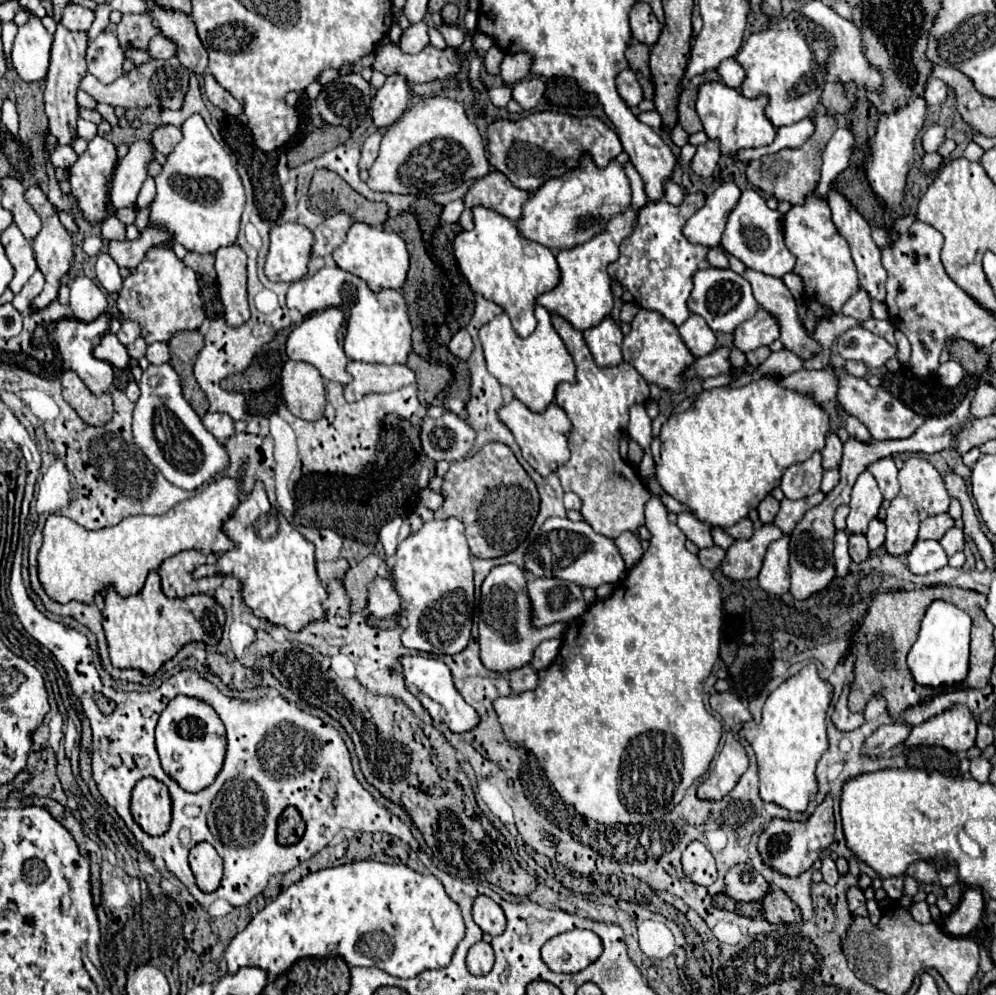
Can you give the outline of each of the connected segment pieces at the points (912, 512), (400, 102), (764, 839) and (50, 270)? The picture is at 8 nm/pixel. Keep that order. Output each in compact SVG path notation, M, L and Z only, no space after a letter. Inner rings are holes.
M918 457L908 459L904 463L904 469L898 473L898 479L900 479L900 493L892 499L888 507L888 515L884 519L888 527L884 549L894 557L906 557L918 539L920 523L930 515L946 513L950 507L950 495L944 487L942 475L926 459L918 459Z
M388 75L386 83L376 91L372 101L372 119L376 127L390 127L406 111L410 101L410 85L404 75Z
M828 795L814 815L806 821L784 821L772 819L768 829L760 835L758 851L766 865L778 869L788 877L796 877L812 867L812 863L820 857L820 853L834 841L834 813L832 813L832 797Z
M30 185L28 191L26 191L26 199L30 201L30 205L34 207L34 211L42 217L42 231L34 237L34 253L36 253L36 263L38 263L38 269L44 273L46 277L46 285L42 289L42 293L34 299L32 307L34 309L42 309L46 307L56 295L58 295L58 289L60 289L60 283L62 283L62 277L68 273L70 269L70 261L74 259L74 243L72 243L72 237L70 233L62 227L60 219L58 219L58 209L50 203L46 191L38 185Z

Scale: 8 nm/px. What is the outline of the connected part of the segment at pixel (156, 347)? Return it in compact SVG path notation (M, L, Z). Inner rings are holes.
M152 343L146 351L146 359L152 365L162 365L170 361L170 351L168 351L168 343Z

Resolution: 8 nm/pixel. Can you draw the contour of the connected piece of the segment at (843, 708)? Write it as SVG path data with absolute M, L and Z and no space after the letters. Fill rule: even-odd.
M848 683L844 685L844 691L842 691L842 695L840 695L840 699L838 699L838 703L834 705L834 713L832 713L832 723L840 729L840 731L852 731L852 729L856 729L858 727L858 723L856 723L856 719L854 719L854 713L850 713L850 709L848 709L848 705L846 705L846 701L848 701Z

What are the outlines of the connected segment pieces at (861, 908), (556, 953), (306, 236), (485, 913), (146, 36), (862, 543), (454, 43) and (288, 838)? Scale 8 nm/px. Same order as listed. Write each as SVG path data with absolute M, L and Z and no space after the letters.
M850 887L850 891L848 891L848 903L850 903L850 911L852 911L852 915L868 917L866 897L864 897L864 893L862 893L860 887Z
M590 929L556 935L542 947L544 963L556 973L578 973L602 955L602 941Z
M282 223L270 231L266 275L270 281L298 281L308 273L314 235L300 223Z
M484 895L478 897L474 901L472 915L474 915L474 921L480 925L480 929L484 933L488 933L488 935L502 935L504 933L504 927L506 927L504 911L490 897L484 897Z
M124 15L122 21L116 25L118 39L126 49L140 49L148 51L148 43L160 31L152 23L150 15Z
M850 533L850 557L852 557L852 561L862 563L862 561L866 561L868 553L870 553L870 549L868 549L866 537Z
M442 25L442 35L444 35L446 43L448 43L450 47L454 47L454 49L458 49L458 47L464 43L464 39L468 37L468 33L464 33L464 31L454 31L454 27L450 27L450 25Z
M286 807L278 819L278 843L292 845L298 843L304 835L304 821L296 807Z

